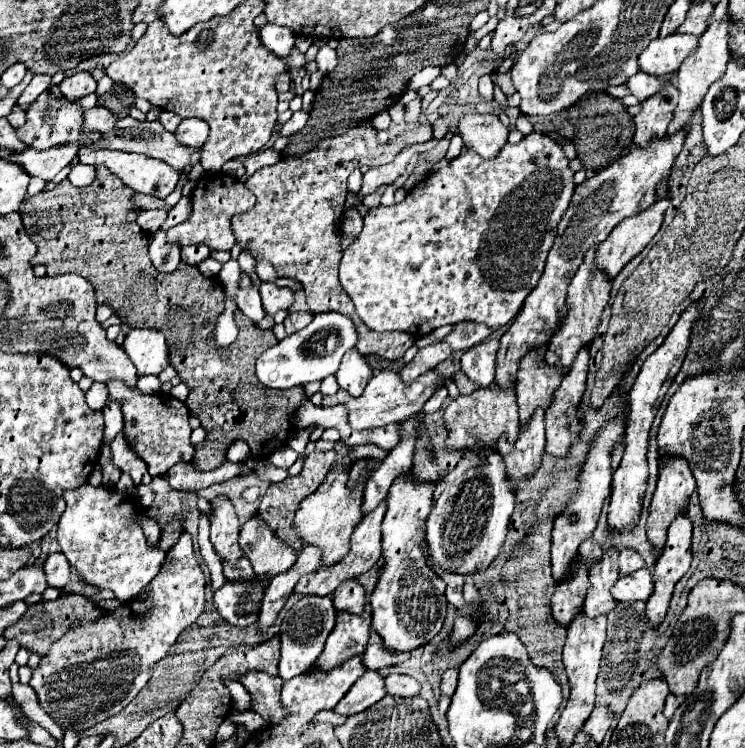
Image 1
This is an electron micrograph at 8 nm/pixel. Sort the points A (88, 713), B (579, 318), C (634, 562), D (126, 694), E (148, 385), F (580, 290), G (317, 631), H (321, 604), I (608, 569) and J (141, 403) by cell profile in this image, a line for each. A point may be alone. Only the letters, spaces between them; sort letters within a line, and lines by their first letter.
A D
B F
C
E
G H
I
J

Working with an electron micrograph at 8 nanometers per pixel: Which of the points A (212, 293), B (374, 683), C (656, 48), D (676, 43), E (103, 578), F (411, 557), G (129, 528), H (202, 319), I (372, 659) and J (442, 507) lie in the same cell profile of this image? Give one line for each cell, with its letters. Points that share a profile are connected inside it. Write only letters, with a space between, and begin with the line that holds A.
A H
B
C D
E G
F
I
J

